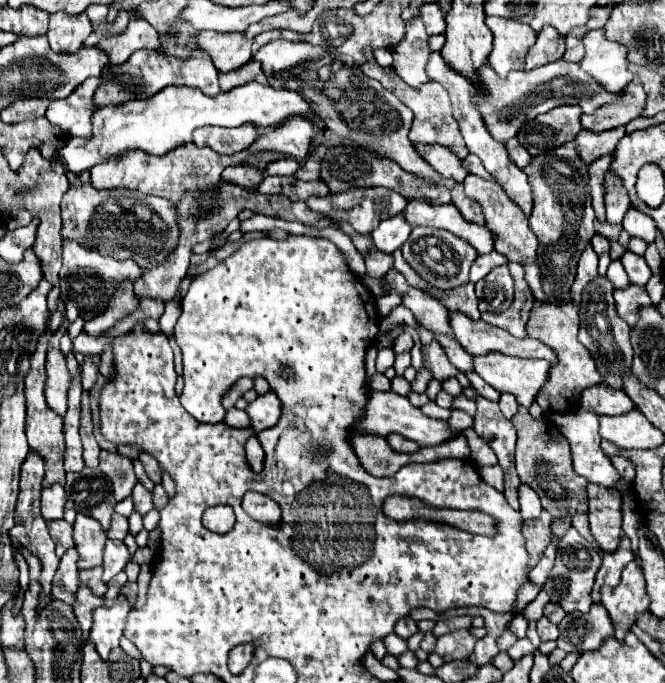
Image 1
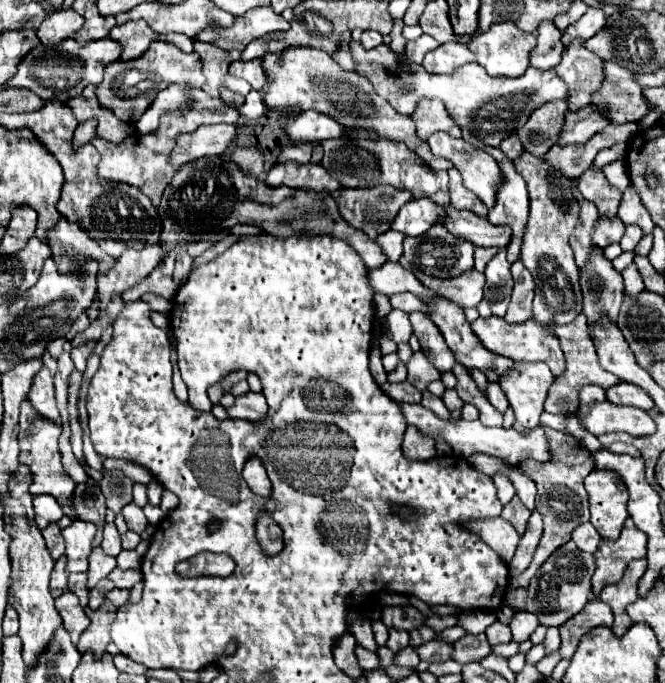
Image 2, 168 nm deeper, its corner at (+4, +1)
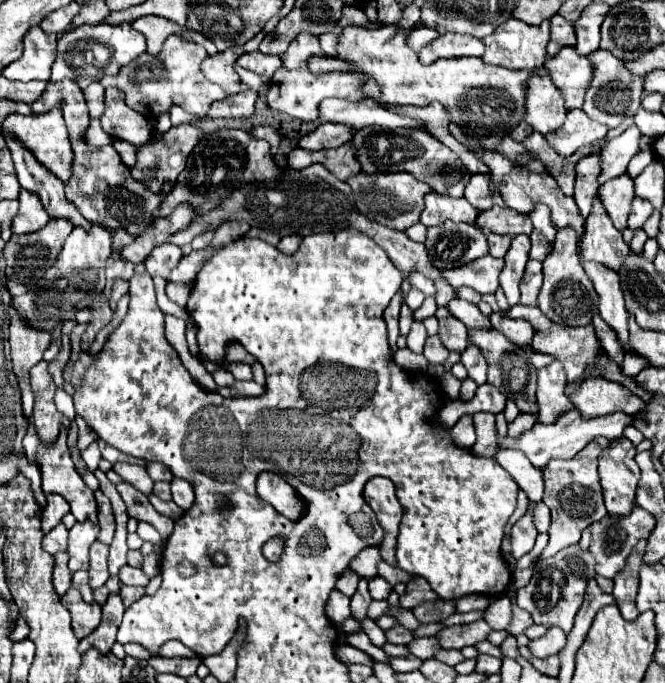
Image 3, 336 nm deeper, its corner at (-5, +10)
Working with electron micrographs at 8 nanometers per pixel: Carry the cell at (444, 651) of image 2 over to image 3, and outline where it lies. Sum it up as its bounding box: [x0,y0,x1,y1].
[407,637,441,659]

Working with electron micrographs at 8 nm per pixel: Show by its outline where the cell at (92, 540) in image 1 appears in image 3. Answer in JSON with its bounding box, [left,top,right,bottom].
[69,521,99,571]

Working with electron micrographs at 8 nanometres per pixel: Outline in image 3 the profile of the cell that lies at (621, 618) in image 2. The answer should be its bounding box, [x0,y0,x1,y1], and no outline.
[613,541,647,621]

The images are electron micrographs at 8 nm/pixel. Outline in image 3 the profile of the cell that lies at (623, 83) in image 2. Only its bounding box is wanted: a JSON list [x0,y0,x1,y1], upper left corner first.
[583,49,643,127]

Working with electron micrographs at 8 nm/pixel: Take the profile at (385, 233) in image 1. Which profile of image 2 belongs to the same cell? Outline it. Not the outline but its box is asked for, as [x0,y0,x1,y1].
[392,198,446,236]

